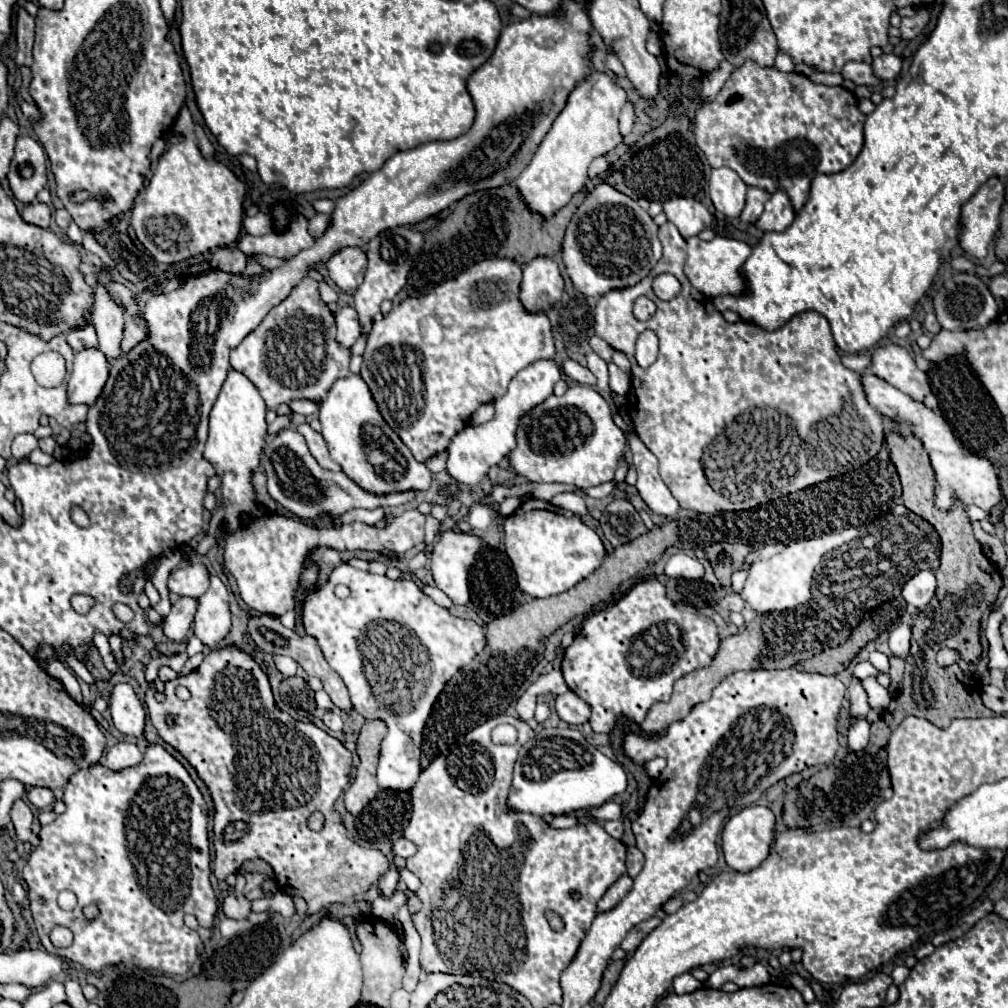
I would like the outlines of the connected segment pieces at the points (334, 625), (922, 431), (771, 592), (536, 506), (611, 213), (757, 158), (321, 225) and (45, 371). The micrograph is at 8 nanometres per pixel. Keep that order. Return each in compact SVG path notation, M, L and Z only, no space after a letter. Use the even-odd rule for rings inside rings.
M341 563L329 575L329 581L319 591L307 595L303 603L303 627L309 635L319 639L321 651L329 663L329 667L343 679L349 689L351 703L357 713L365 719L383 719L387 723L387 735L381 741L381 757L377 765L379 785L385 789L411 791L415 781L419 779L419 757L421 757L421 737L425 721L431 713L431 707L437 695L443 691L445 683L463 667L467 667L475 655L485 649L485 631L467 619L459 619L451 615L447 609L439 607L431 601L411 579L389 579L387 575L373 575L369 571L359 571L347 563ZM345 583L351 593L347 599L339 599L335 595L335 587ZM383 621L397 623L401 627L401 635L385 635L385 643L379 641L379 635L373 633L373 627L379 627ZM369 631L369 663L365 663L361 653L361 637Z
M871 373L863 375L863 387L869 403L881 415L889 417L893 423L911 425L913 433L919 435L919 441L923 443L923 449L929 453L931 467L935 471L935 507L939 507L939 511L951 511L955 501L959 501L965 509L975 505L983 511L989 511L1001 503L1003 489L999 487L999 465L991 463L991 459L971 455L959 443L959 439L955 439L951 425L939 409L929 409L925 403L911 399L909 395L901 393L899 389L891 387L889 383Z
M847 527L841 531L832 531L822 537L805 539L805 541L790 541L785 543L785 548L769 557L767 561L759 561L751 565L749 577L745 581L745 587L741 591L741 597L759 613L767 611L793 611L799 605L805 605L813 597L813 573L815 567L821 563L825 553L845 545L851 539L859 537L859 530L855 527Z
M523 501L521 507L503 521L503 531L505 551L513 563L519 589L531 597L551 597L571 589L591 575L605 557L599 535L581 521L581 515L557 509L547 501Z
M609 183L597 185L567 225L563 261L575 289L583 295L605 295L611 289L633 287L653 271L659 259L661 243L657 239L657 223L637 201Z
M747 59L725 81L713 101L703 99L697 107L693 135L697 147L707 155L711 167L733 169L747 185L761 187L769 193L787 187L789 199L797 209L807 201L809 183L815 173L837 173L849 167L863 147L865 115L857 107L857 97L845 87L829 87L813 83L801 73L783 73L775 67L761 67Z
M317 213L317 215L309 221L309 233L311 233L313 237L319 237L319 235L323 235L323 231L327 231L329 225L331 225L331 215Z
M55 351L41 353L33 359L31 371L43 387L57 387L65 379L65 359Z

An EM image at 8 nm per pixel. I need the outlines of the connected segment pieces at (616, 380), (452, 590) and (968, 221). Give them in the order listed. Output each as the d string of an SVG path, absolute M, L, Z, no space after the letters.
M609 363L609 385L611 385L611 389L617 395L627 395L629 383L631 383L631 377L625 371L621 371L615 363Z
M447 529L441 533L439 541L433 545L433 551L429 555L431 573L437 583L437 587L451 597L455 605L465 605L469 601L469 573L477 561L477 555L483 551L485 543L477 535L469 535L463 531Z
M993 177L971 197L971 201L963 207L963 225L961 247L973 257L985 257L987 245L993 239L993 233L999 225L999 215L1003 207L1005 189L1003 183Z

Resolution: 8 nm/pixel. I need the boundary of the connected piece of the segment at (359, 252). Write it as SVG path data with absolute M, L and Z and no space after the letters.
M343 247L329 257L327 269L339 289L355 291L365 277L367 253L361 247Z

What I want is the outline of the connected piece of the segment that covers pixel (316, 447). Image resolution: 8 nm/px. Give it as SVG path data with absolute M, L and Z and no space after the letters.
M307 423L297 425L297 431L305 437L311 455L317 459L317 463L319 463L323 469L329 469L329 471L339 471L339 469L341 469L341 467L331 459L331 455L329 455L329 451L327 451L327 443L325 443L325 439L323 439L321 433L313 431Z

